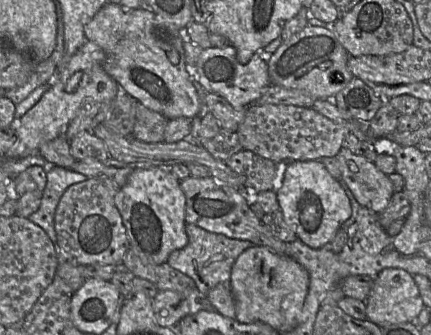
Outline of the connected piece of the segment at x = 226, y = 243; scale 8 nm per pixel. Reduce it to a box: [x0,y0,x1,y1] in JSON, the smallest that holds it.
[167,223,255,296]

